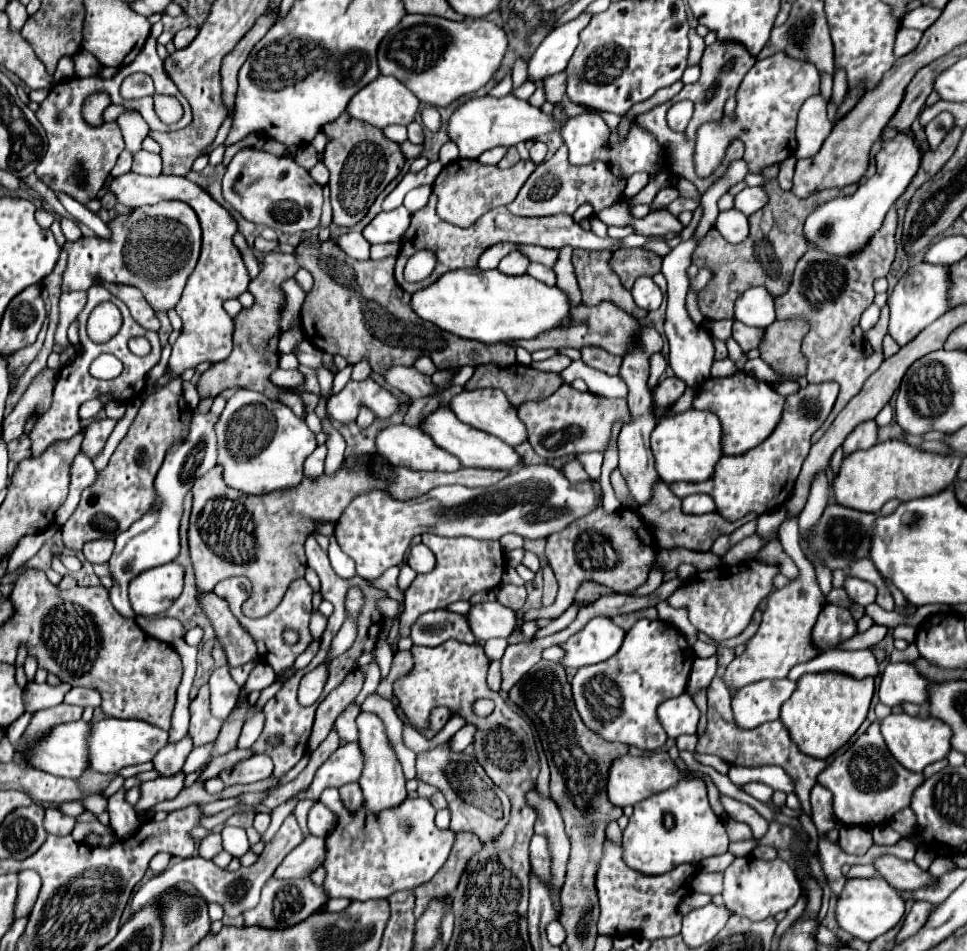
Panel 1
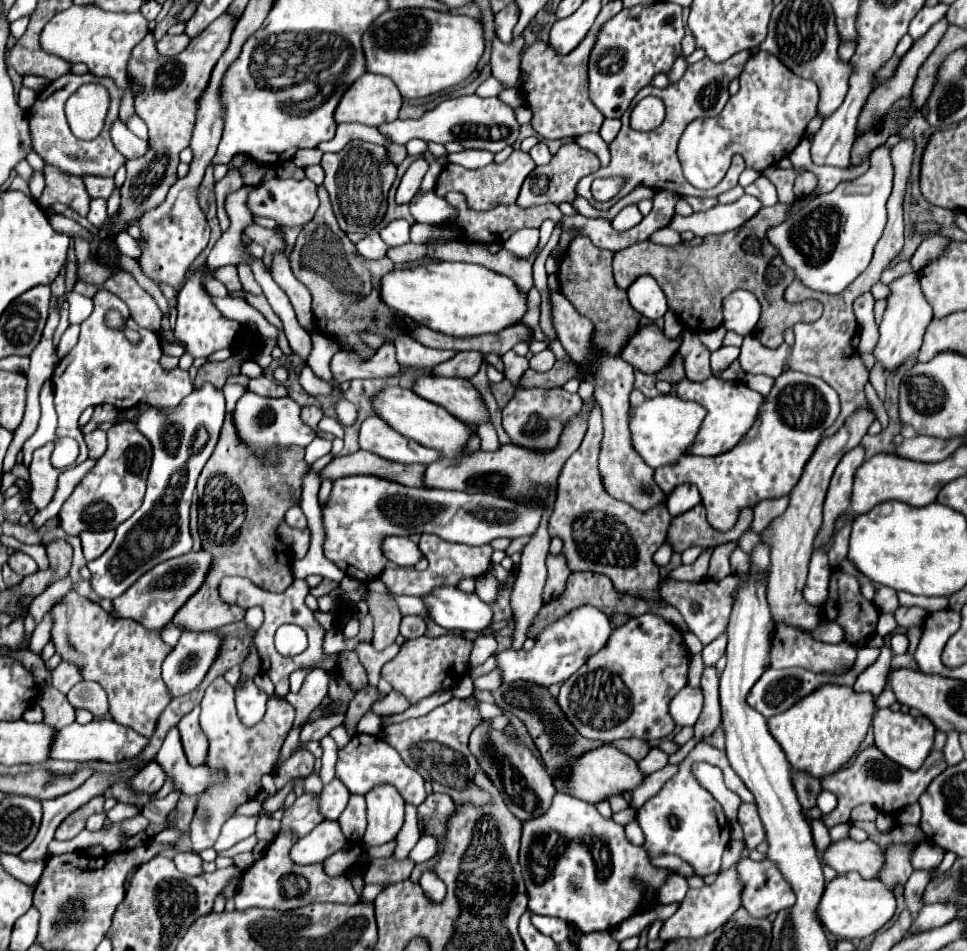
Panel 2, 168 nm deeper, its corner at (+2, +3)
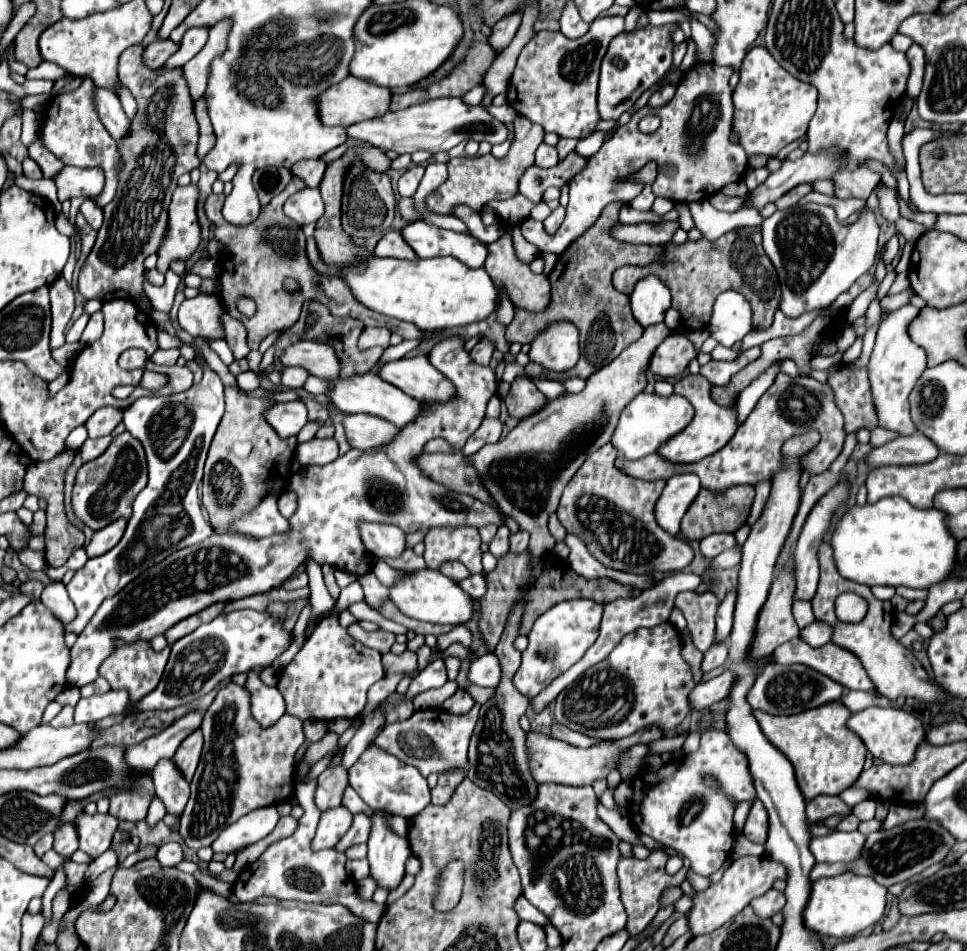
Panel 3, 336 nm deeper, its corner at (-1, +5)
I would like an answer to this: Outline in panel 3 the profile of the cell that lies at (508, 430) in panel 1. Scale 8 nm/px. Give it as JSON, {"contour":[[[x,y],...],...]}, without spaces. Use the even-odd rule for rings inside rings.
{"contour":[[[426,356],[414,358],[400,358],[378,366],[376,376],[384,382],[402,388],[408,396],[416,400],[434,400],[446,402],[454,396],[452,384],[428,362]]]}

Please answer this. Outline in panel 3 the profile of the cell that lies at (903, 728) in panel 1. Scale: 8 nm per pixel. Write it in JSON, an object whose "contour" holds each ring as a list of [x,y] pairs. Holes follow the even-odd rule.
{"contour":[[[872,706],[866,710],[860,710],[856,714],[852,714],[846,722],[846,726],[860,736],[860,740],[864,742],[864,746],[868,748],[868,752],[874,758],[880,758],[882,762],[888,764],[910,764],[914,760],[914,752],[918,748],[918,744],[924,740],[924,726],[922,722],[900,710],[900,708],[880,708],[880,706]]]}

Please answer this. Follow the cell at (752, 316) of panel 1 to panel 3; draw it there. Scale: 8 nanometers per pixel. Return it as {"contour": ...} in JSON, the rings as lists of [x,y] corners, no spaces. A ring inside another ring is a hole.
{"contour":[[[734,290],[722,292],[712,308],[708,332],[718,344],[732,348],[752,330],[750,318],[752,318],[752,310],[742,294]]]}

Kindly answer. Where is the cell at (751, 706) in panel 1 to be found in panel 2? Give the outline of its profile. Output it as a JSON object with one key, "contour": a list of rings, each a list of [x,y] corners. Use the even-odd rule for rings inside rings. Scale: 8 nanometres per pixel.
{"contour":[[[785,668],[785,670],[765,670],[765,674],[759,678],[759,682],[755,682],[755,686],[751,688],[749,696],[747,696],[747,704],[751,708],[755,708],[757,712],[761,712],[765,718],[771,718],[775,714],[785,712],[787,708],[791,708],[797,700],[801,700],[803,696],[807,696],[809,692],[813,692],[817,686],[833,682],[833,684],[847,684],[853,686],[857,674],[845,674],[845,676],[829,676],[829,674],[813,674],[801,668]]]}

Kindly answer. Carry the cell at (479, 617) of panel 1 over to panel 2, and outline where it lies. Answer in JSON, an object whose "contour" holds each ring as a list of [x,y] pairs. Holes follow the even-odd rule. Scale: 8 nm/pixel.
{"contour":[[[435,588],[423,598],[433,622],[447,630],[479,632],[493,622],[493,610],[477,594],[465,594],[459,588]]]}

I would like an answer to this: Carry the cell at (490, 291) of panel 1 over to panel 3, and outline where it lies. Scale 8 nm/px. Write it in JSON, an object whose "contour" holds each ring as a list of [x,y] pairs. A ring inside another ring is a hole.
{"contour":[[[372,256],[366,262],[342,270],[340,276],[352,296],[368,310],[412,322],[426,332],[480,322],[490,316],[498,298],[498,290],[484,268],[468,268],[450,256],[430,260]]]}

